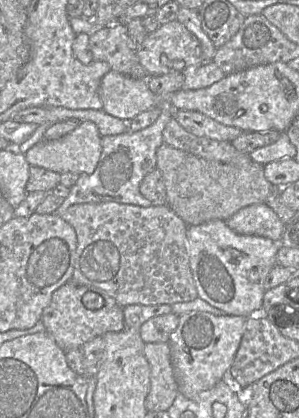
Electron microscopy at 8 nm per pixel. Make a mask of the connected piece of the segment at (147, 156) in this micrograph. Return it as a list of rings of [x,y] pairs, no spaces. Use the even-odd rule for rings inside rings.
[[[168,105],[160,107],[161,113],[156,121],[139,131],[126,131],[118,135],[108,135],[101,138],[102,152],[99,162],[91,174],[79,175],[77,182],[70,188],[68,196],[52,213],[62,216],[74,204],[116,202],[140,207],[149,207],[150,201],[139,191],[142,179],[156,168],[157,149],[164,143],[163,130],[174,116],[174,109]]]

